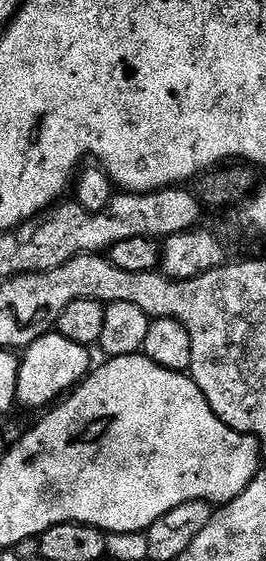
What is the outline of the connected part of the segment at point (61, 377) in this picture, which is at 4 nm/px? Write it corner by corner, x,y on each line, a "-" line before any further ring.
57,331
45,333
40,339
25,346
18,366
17,404
30,407
53,406
59,398
69,394
75,386
86,380
92,369
90,353
87,346
76,343
71,337

